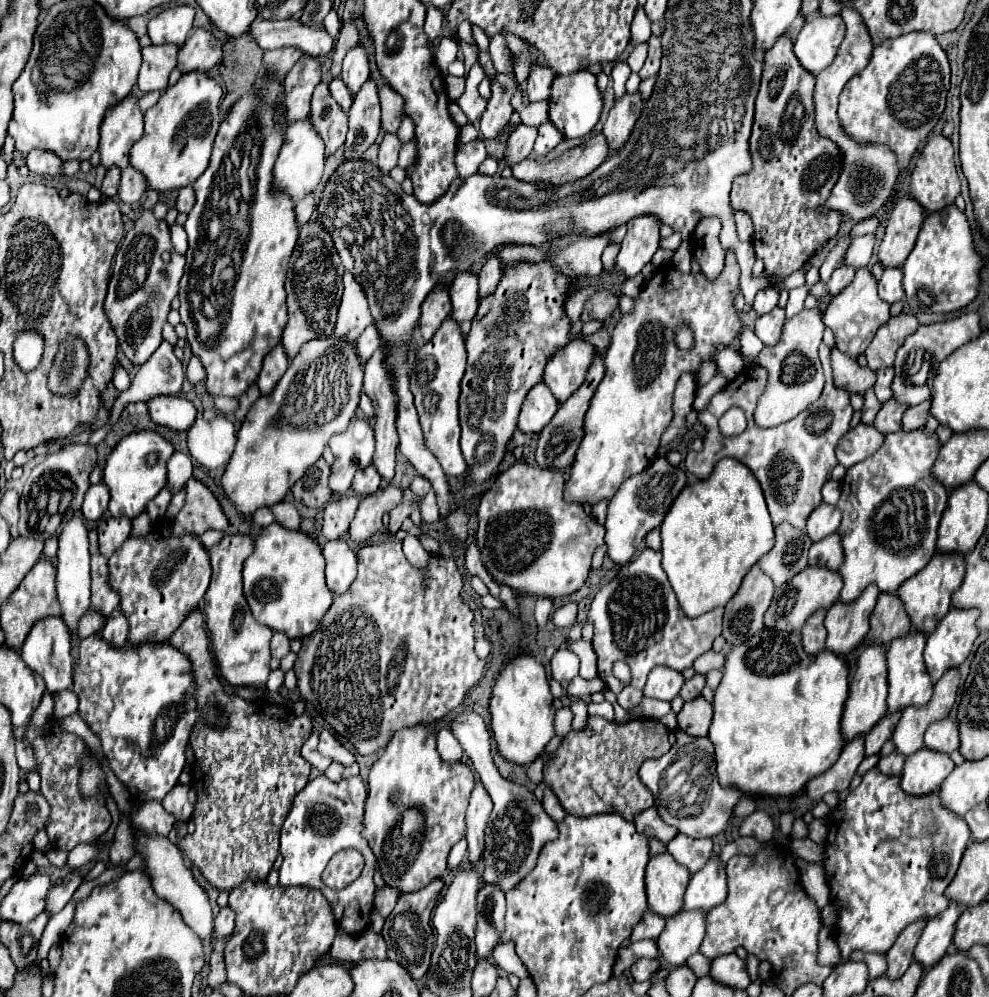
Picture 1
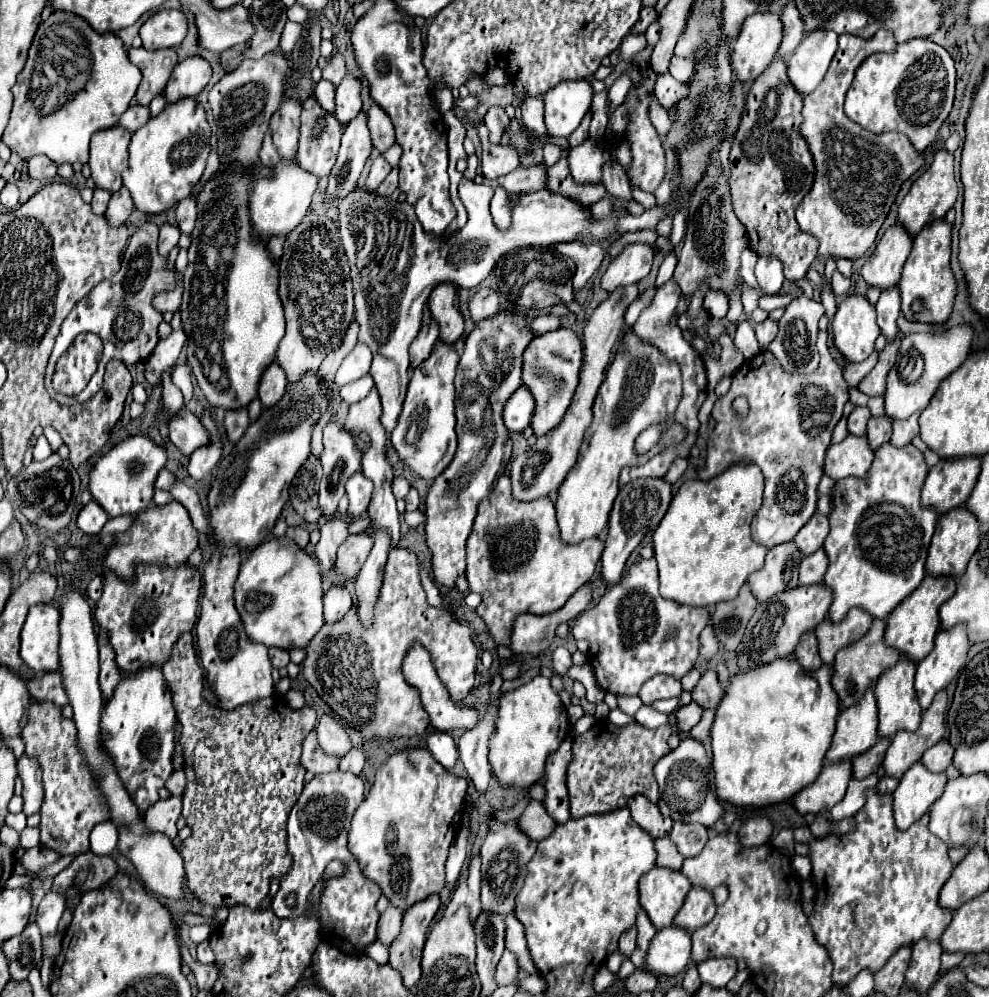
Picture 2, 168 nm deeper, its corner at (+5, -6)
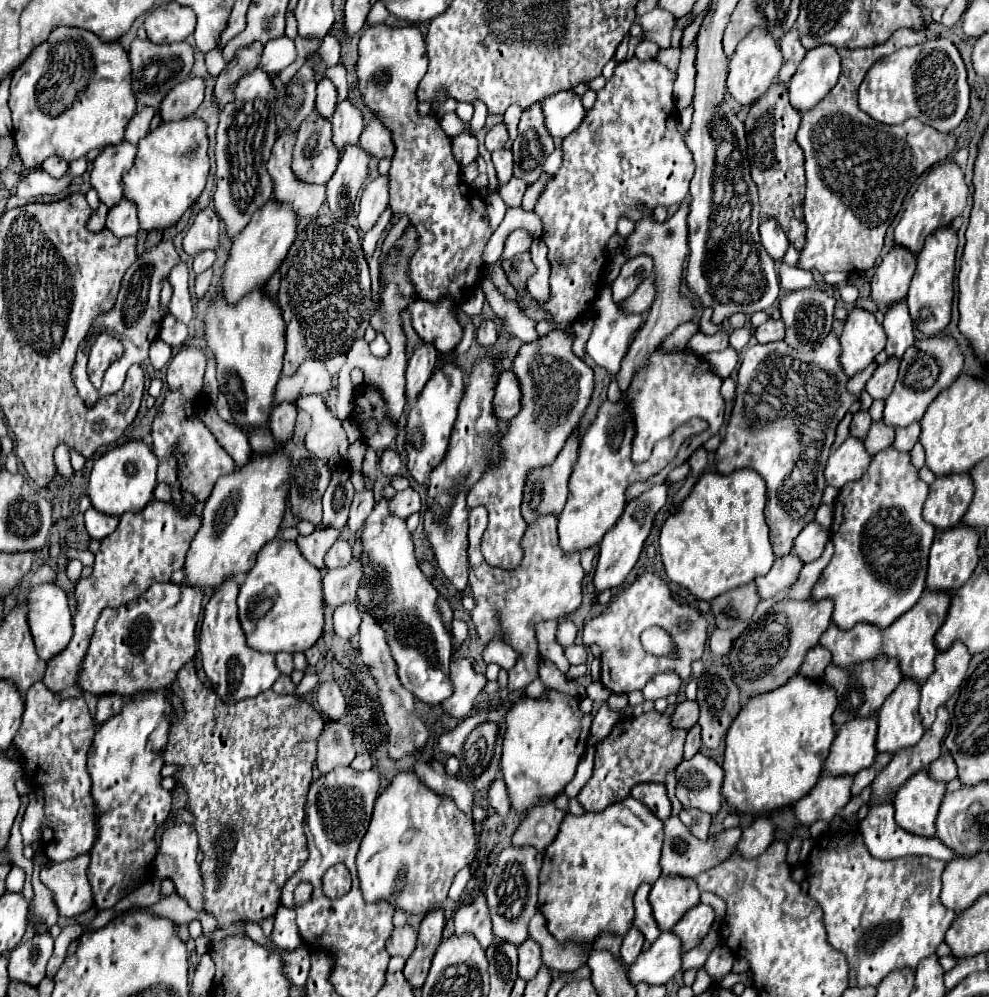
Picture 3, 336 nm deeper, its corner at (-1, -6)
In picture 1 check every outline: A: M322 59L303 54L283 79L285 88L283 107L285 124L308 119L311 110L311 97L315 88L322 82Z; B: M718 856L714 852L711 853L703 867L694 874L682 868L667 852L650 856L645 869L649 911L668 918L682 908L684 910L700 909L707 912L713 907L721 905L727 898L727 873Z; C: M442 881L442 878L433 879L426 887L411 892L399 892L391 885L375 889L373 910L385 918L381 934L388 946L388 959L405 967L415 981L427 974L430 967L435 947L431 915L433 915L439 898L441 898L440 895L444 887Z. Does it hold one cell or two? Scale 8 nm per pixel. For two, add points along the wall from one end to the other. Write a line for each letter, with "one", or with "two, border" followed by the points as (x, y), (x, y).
A: one
B: two, border (691, 874), (684, 891), (683, 907)
C: two, border (399, 892), (393, 909), (385, 918)

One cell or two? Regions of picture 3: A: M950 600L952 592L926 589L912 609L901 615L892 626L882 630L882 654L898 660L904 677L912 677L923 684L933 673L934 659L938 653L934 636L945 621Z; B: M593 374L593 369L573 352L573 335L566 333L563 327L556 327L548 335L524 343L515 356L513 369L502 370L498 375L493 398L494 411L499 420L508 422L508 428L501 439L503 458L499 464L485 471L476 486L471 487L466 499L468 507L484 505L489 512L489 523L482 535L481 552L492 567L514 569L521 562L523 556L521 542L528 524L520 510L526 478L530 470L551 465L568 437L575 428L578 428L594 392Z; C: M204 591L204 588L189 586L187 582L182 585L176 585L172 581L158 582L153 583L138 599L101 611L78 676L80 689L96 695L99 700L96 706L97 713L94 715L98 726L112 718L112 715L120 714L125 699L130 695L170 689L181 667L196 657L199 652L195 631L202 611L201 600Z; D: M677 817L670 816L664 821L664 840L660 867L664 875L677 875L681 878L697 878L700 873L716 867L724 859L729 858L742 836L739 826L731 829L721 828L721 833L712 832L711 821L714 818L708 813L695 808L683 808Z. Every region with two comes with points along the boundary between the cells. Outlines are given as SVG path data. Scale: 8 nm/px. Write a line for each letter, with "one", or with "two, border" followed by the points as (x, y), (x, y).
A: one
B: two, border (512, 369), (520, 384), (520, 410), (507, 421)
C: two, border (98, 698), (104, 693), (117, 693), (125, 698)
D: two, border (678, 816), (688, 830), (699, 839), (707, 838), (712, 832)

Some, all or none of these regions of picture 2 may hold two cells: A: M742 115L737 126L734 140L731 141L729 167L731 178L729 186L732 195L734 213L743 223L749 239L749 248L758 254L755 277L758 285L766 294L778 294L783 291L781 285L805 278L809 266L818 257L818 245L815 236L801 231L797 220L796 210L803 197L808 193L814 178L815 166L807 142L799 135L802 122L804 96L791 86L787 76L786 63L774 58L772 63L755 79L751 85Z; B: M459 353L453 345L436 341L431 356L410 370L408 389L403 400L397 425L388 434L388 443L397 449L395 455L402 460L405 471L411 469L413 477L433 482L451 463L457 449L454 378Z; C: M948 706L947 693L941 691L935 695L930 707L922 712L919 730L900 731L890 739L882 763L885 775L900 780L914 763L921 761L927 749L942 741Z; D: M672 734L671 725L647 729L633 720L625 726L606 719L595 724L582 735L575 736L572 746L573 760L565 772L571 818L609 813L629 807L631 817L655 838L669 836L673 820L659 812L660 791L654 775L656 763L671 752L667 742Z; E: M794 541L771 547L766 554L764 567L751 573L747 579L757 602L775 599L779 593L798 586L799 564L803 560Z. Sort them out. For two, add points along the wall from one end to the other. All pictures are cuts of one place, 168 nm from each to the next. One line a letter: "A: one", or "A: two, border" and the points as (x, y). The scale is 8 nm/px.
A: two, border (758, 254), (763, 252), (773, 254), (782, 265), (783, 274), (787, 282)
B: one
C: one
D: two, border (655, 804), (643, 794), (635, 794), (626, 801), (626, 805)
E: one

